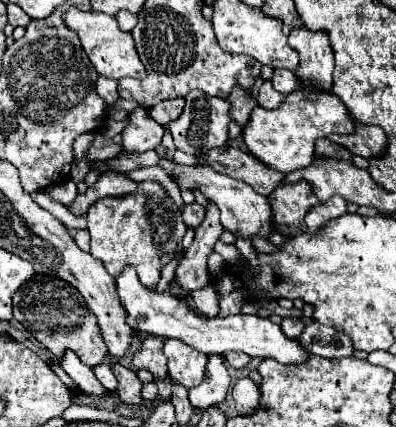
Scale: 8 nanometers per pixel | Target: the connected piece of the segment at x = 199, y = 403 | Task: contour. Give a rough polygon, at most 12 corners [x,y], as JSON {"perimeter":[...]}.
{"perimeter":[[211,355],[205,379],[189,389],[189,403],[207,409],[223,403],[229,373],[223,355]]}

